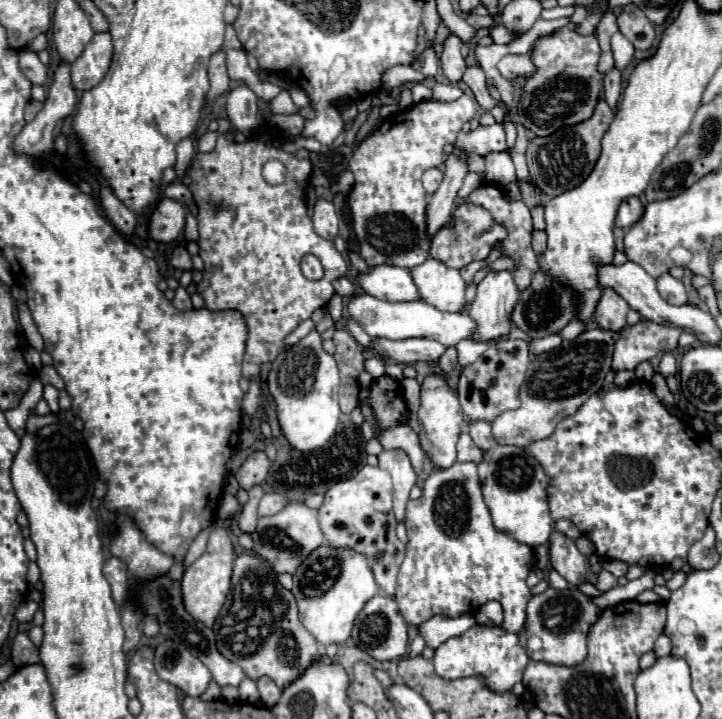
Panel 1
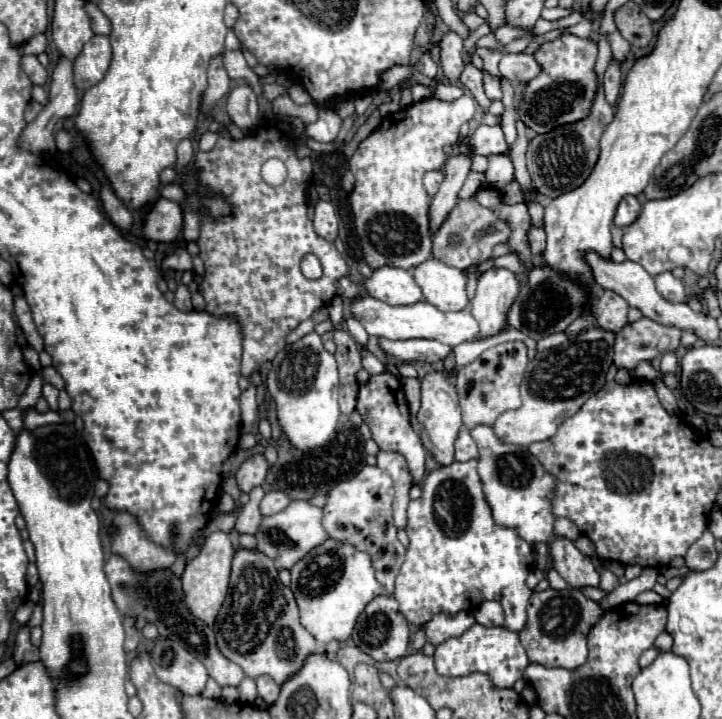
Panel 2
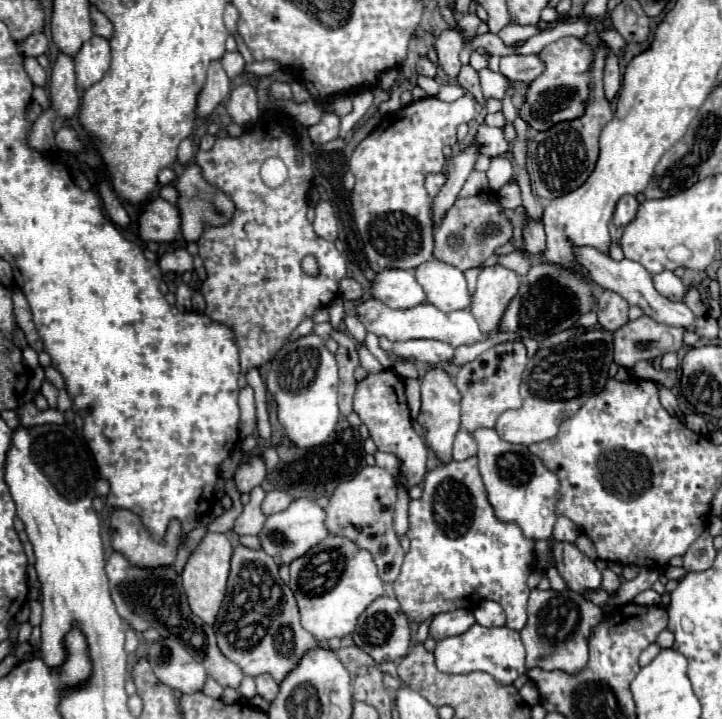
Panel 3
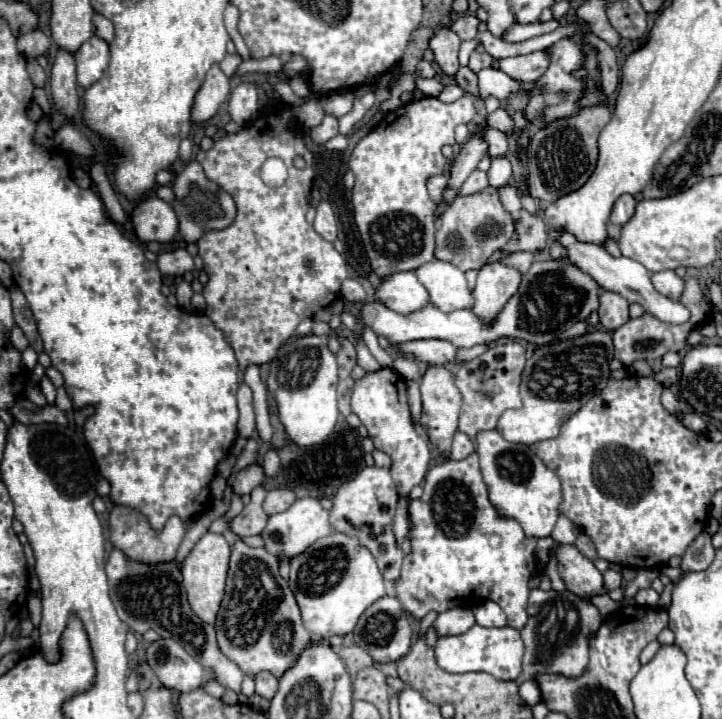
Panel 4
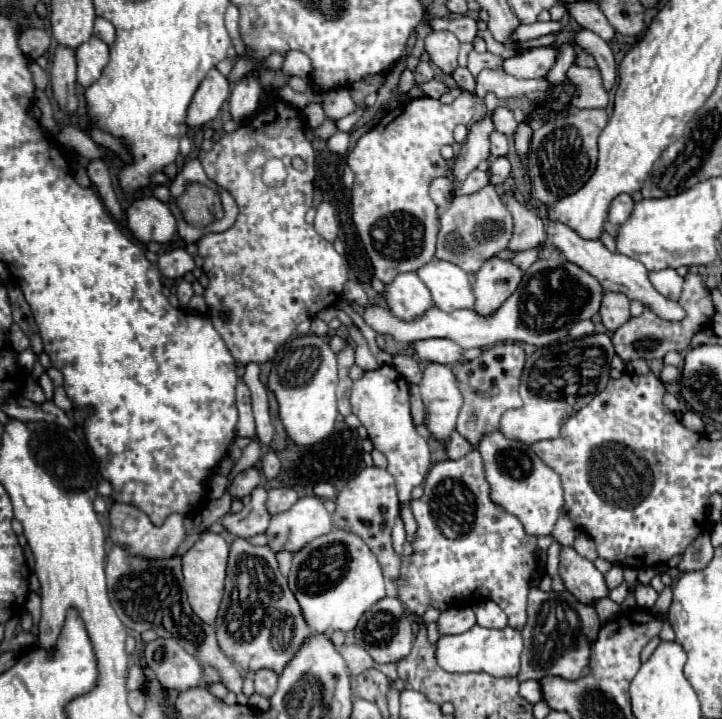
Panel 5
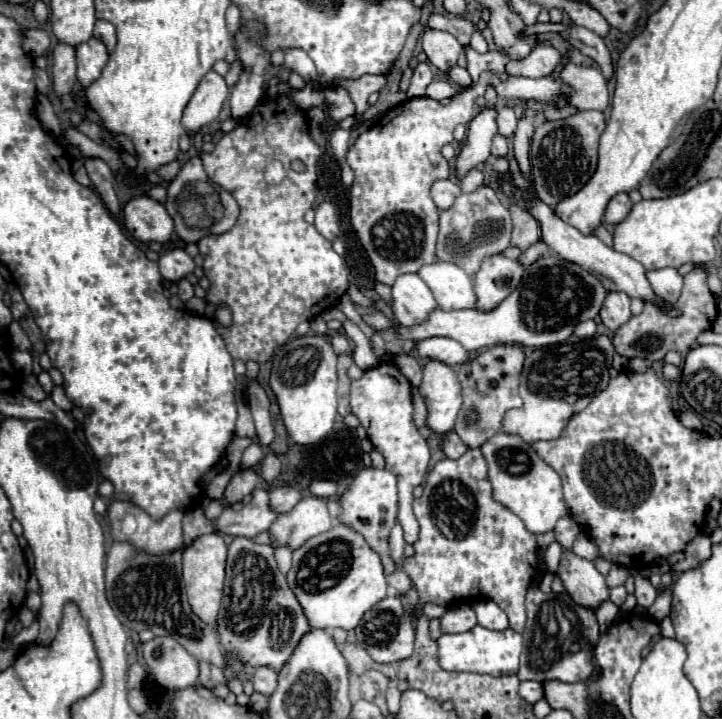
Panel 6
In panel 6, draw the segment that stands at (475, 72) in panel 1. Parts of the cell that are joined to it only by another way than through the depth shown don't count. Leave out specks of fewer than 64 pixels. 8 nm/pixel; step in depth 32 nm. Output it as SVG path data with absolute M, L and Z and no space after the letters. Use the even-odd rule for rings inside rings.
M460 66L450 68L450 70L448 70L448 78L450 78L452 82L456 82L458 86L464 86L464 88L468 88L470 82L472 82L468 70L466 70L466 68L460 68Z

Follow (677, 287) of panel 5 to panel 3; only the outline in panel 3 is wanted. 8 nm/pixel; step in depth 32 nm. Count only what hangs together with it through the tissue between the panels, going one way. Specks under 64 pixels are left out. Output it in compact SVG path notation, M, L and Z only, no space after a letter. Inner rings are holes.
M664 270L664 272L656 274L656 276L652 276L652 280L654 280L654 288L662 296L666 296L668 300L680 302L684 298L684 292L686 292L684 282L672 270Z

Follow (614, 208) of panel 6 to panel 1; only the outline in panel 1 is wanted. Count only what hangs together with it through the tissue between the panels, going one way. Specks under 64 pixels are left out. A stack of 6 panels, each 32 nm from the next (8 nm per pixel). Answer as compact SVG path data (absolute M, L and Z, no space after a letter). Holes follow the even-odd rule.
M630 196L628 200L624 200L618 208L618 214L616 214L616 226L618 228L630 228L634 222L638 222L638 218L642 216L642 210L644 210L644 204Z

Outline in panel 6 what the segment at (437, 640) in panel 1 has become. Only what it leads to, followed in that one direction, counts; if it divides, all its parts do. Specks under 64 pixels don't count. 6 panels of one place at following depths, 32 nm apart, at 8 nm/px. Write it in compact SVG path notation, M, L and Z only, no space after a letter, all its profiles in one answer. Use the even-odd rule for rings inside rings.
M468 604L448 608L440 620L442 632L466 632L476 626L476 614Z

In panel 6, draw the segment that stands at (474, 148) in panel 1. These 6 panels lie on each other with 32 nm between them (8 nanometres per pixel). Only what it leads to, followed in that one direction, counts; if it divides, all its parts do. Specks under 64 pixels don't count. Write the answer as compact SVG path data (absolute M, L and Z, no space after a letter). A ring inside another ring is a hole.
M496 134L492 140L492 156L500 158L500 156L506 156L506 152L508 152L508 138Z

